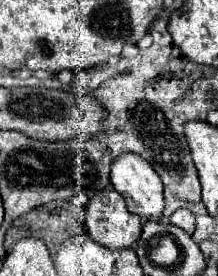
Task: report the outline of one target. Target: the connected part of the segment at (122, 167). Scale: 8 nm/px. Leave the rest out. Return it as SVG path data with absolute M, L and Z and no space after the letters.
M120 154L110 164L110 184L126 198L128 210L142 218L158 218L164 208L162 180L138 154Z

